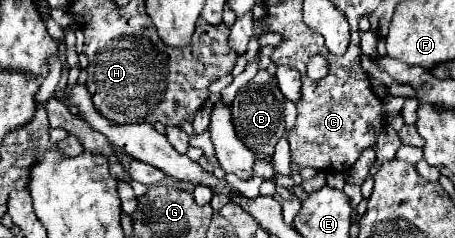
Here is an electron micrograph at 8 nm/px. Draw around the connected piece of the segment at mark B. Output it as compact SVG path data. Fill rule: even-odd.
M259 70L253 80L247 82L245 88L241 88L231 104L233 114L233 126L237 132L237 138L255 154L267 154L273 156L275 144L285 134L285 120L283 120L283 102L281 102L281 90L277 88L275 78L267 70Z

